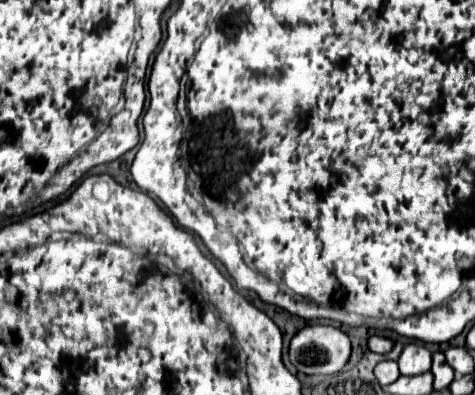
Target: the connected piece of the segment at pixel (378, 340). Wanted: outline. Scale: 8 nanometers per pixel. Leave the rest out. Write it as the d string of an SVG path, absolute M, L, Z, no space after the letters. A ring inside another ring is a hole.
M371 336L367 340L367 346L371 352L377 352L377 354L387 354L391 348L393 348L393 340L391 338L383 338L383 336Z

